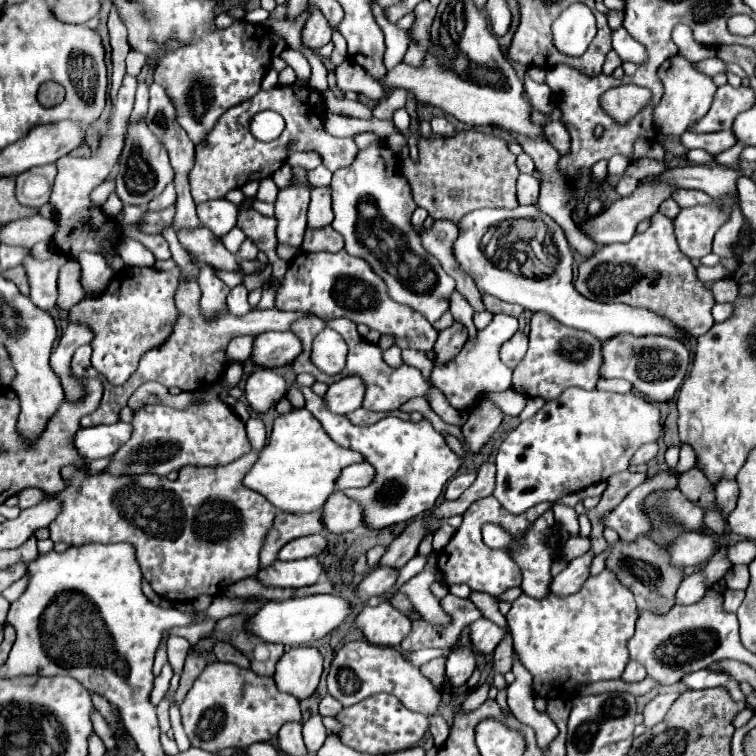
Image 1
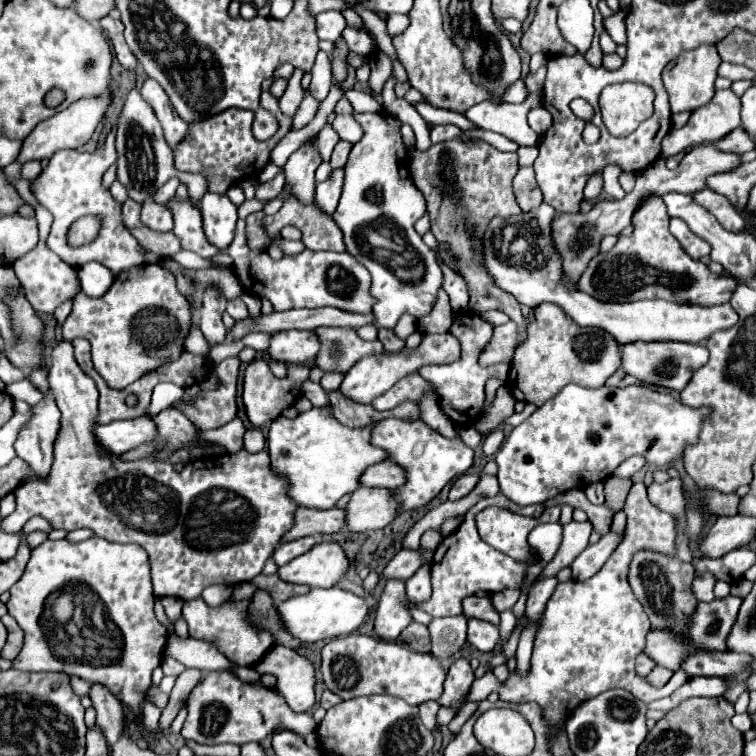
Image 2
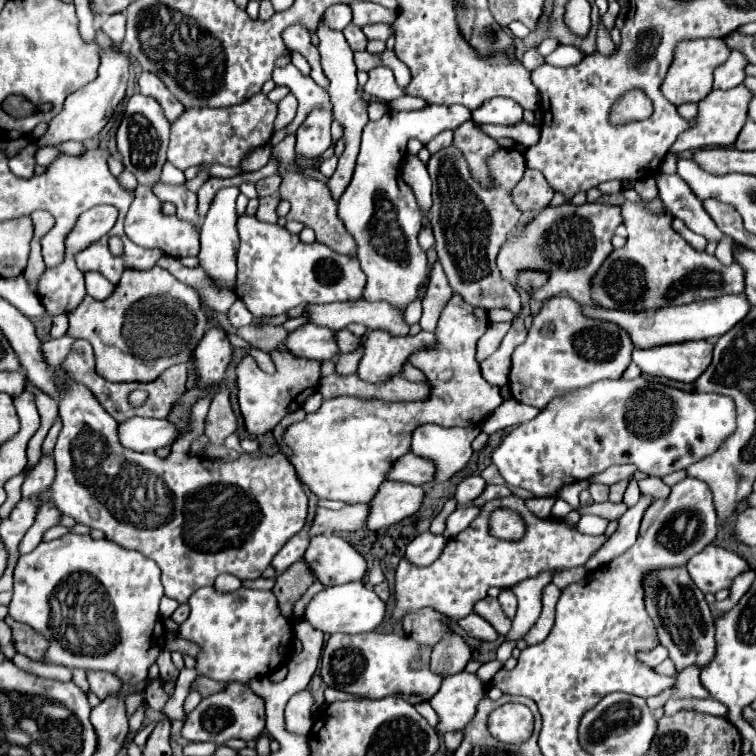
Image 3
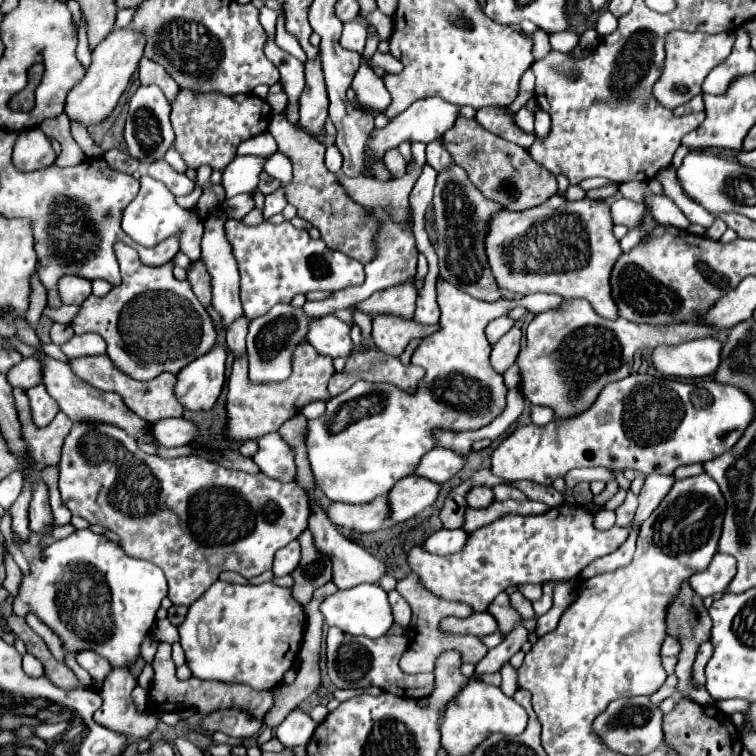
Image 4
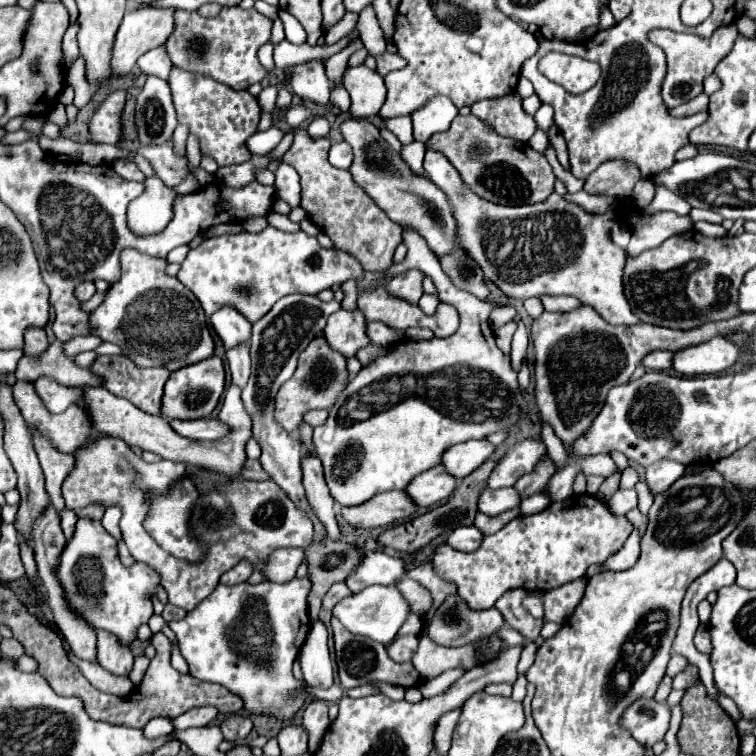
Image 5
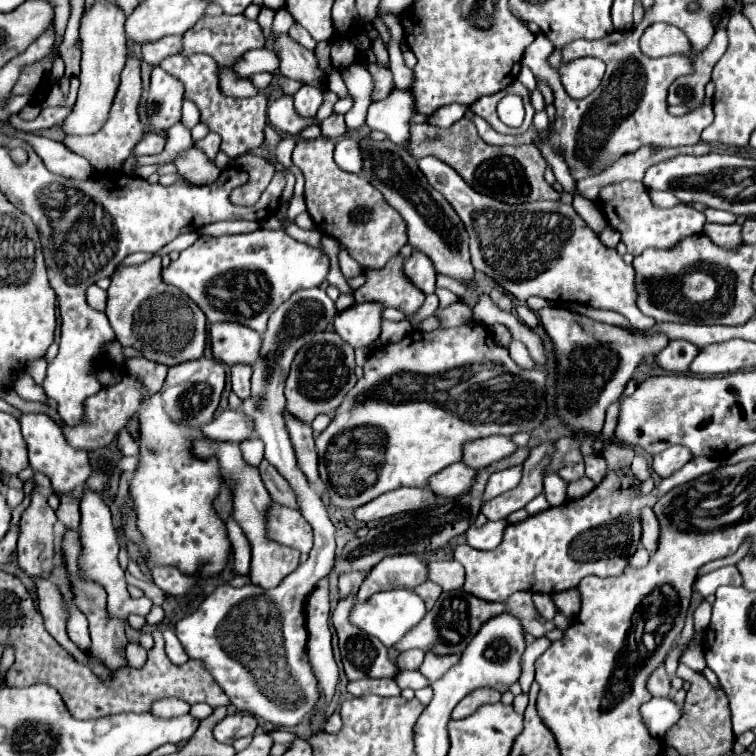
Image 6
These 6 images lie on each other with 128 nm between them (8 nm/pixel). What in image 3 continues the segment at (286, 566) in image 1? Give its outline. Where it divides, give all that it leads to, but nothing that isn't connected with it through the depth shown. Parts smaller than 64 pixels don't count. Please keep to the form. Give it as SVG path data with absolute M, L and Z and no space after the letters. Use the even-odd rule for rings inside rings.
M334 534L312 536L304 558L324 586L362 580L368 568L364 556L344 538Z

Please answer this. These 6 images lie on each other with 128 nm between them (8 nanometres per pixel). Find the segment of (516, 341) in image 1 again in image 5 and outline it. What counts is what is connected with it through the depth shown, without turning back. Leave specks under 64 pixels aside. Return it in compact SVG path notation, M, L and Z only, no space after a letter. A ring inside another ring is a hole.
M496 306L496 308L492 310L492 314L490 314L490 326L496 330L496 328L500 328L502 324L514 320L514 316L516 316L516 310L514 310L512 306Z

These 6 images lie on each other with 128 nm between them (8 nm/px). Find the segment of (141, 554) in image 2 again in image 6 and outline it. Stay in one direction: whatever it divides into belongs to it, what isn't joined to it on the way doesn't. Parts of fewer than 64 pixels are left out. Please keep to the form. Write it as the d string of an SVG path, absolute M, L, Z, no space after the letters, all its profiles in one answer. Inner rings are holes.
M88 486L84 488L84 496L80 500L80 512L82 512L82 522L80 522L80 540L82 540L82 554L80 554L80 574L88 576L90 580L100 582L104 590L108 592L108 614L126 620L128 614L140 614L146 616L152 608L150 598L130 598L126 590L126 578L124 570L118 564L118 542L116 542L116 532L112 526L112 516L110 508L104 504L104 498L100 492L90 490Z

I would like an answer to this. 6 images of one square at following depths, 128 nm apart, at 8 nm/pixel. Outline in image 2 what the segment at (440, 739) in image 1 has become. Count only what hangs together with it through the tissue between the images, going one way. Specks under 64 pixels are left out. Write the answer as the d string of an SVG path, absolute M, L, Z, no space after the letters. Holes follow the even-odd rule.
M424 702L418 708L420 708L420 718L422 718L424 726L428 730L434 730L434 718L436 718L436 712L438 712L440 706L436 702Z

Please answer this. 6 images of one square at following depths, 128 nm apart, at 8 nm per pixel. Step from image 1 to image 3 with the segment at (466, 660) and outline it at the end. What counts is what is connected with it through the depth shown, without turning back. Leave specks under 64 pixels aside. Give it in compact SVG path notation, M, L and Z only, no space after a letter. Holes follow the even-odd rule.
M458 672L444 678L442 688L430 700L440 722L436 726L438 734L460 732L474 716L478 702L486 698L486 684L470 672Z

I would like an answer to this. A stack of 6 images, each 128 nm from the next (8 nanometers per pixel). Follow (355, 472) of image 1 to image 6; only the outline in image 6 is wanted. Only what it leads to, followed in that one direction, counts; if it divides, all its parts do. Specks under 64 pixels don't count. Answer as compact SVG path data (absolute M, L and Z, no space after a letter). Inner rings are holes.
M488 436L484 440L474 440L464 446L464 464L482 470L484 466L510 456L518 446L506 436Z

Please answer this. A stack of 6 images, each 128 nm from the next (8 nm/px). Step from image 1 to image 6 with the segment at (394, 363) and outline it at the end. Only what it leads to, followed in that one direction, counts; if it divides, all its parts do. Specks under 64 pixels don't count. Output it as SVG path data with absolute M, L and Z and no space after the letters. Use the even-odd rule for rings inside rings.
M414 250L412 256L404 264L404 272L408 274L408 278L420 290L424 290L424 294L434 292L434 288L436 288L436 268L434 268L432 260L424 252Z

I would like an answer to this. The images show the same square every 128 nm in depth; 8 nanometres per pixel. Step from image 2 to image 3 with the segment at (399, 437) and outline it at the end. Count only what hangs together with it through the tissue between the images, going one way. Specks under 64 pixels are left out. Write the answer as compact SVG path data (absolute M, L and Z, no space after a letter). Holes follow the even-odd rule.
M424 424L412 434L412 452L432 458L438 466L434 482L444 482L468 464L472 456L472 440L478 434L478 426L444 428L438 424Z

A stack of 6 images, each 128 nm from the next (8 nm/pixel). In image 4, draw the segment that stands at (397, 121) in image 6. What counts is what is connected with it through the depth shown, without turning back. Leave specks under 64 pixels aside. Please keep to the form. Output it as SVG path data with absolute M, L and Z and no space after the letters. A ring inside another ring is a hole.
M420 142L412 144L412 160L408 162L408 170L402 178L380 184L376 180L366 180L364 176L348 178L340 172L340 182L356 202L370 208L382 208L394 222L404 224L406 220L410 220L412 214L408 196L426 164L424 148L426 144ZM436 278L437 302L440 308L440 332L424 338L411 356L410 362L426 368L426 376L420 380L418 390L408 394L392 384L386 382L366 382L358 380L350 390L338 394L336 398L328 400L328 408L322 418L308 422L308 458L312 464L312 474L316 486L332 500L332 502L348 502L348 504L366 504L364 500L374 500L378 496L386 496L392 486L414 472L420 464L422 456L436 446L434 430L450 430L450 432L464 432L464 430L478 430L490 424L496 416L500 416L506 408L506 384L500 372L496 372L490 364L492 346L484 334L484 328L490 320L504 316L516 306L528 308L532 314L548 312L552 308L560 308L564 298L558 294L528 294L520 300L506 300L500 298L496 302L482 302L466 292L460 292L450 282ZM362 398L362 418L356 418L356 404Z

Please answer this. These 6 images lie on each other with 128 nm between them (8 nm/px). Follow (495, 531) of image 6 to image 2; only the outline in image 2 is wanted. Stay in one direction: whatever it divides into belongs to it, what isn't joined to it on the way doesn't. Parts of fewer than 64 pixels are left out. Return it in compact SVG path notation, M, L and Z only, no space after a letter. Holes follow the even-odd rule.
M402 548L386 566L384 574L386 578L404 578L408 580L418 568L422 568L426 564L426 560L422 558L420 550L410 550L410 548Z

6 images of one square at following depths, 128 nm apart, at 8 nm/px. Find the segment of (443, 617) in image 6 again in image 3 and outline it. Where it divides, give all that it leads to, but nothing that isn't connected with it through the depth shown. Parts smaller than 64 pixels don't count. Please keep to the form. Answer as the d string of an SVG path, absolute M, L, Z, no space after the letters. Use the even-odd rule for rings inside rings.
M470 614L470 616L462 618L462 620L458 620L456 624L458 624L464 632L468 632L470 636L480 638L480 640L484 640L484 642L490 642L490 640L496 640L496 638L498 638L498 632L496 632L482 616L478 616L478 614Z

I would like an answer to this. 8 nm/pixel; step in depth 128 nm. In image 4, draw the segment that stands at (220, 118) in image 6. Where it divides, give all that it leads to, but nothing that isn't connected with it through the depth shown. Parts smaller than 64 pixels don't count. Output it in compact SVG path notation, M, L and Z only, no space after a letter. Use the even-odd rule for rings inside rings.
M180 88L172 102L172 128L176 134L174 146L184 156L190 168L200 168L202 164L214 170L224 170L234 158L240 142L258 136L268 130L272 110L266 100L254 94L226 96L220 92L194 92Z

